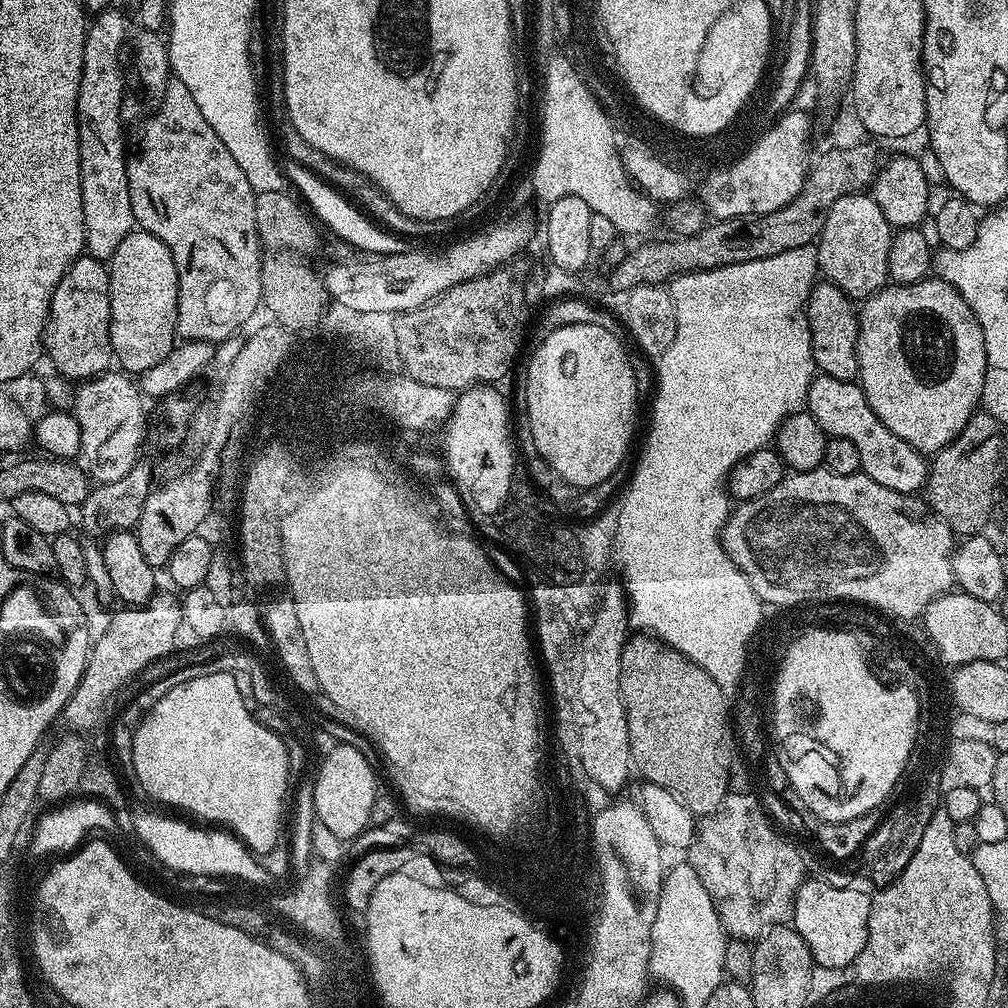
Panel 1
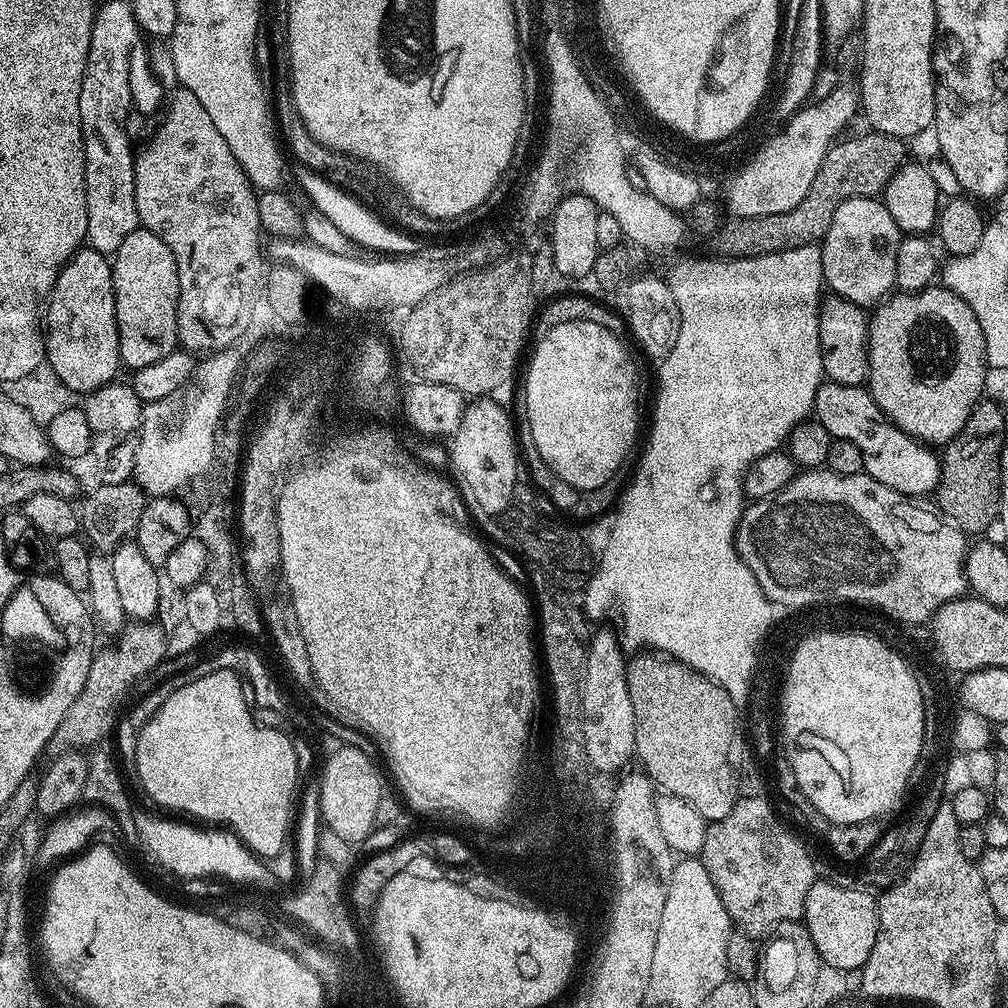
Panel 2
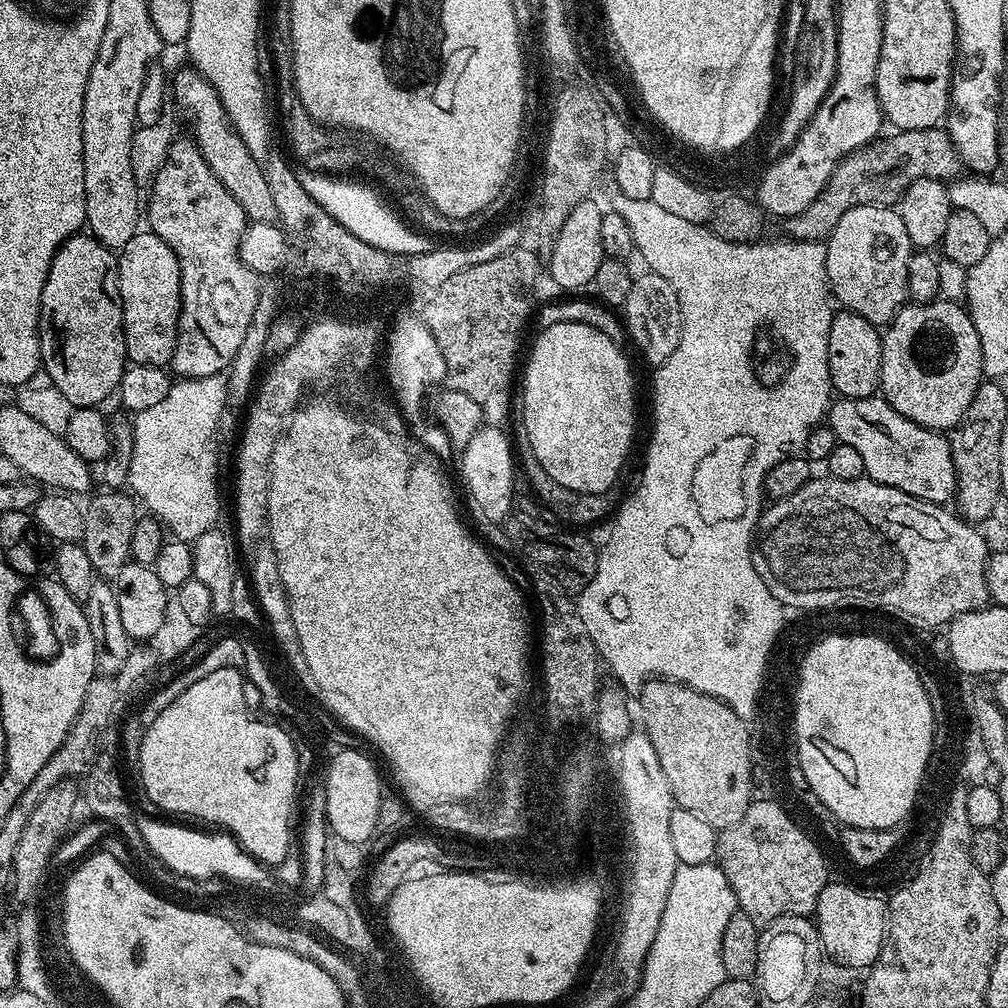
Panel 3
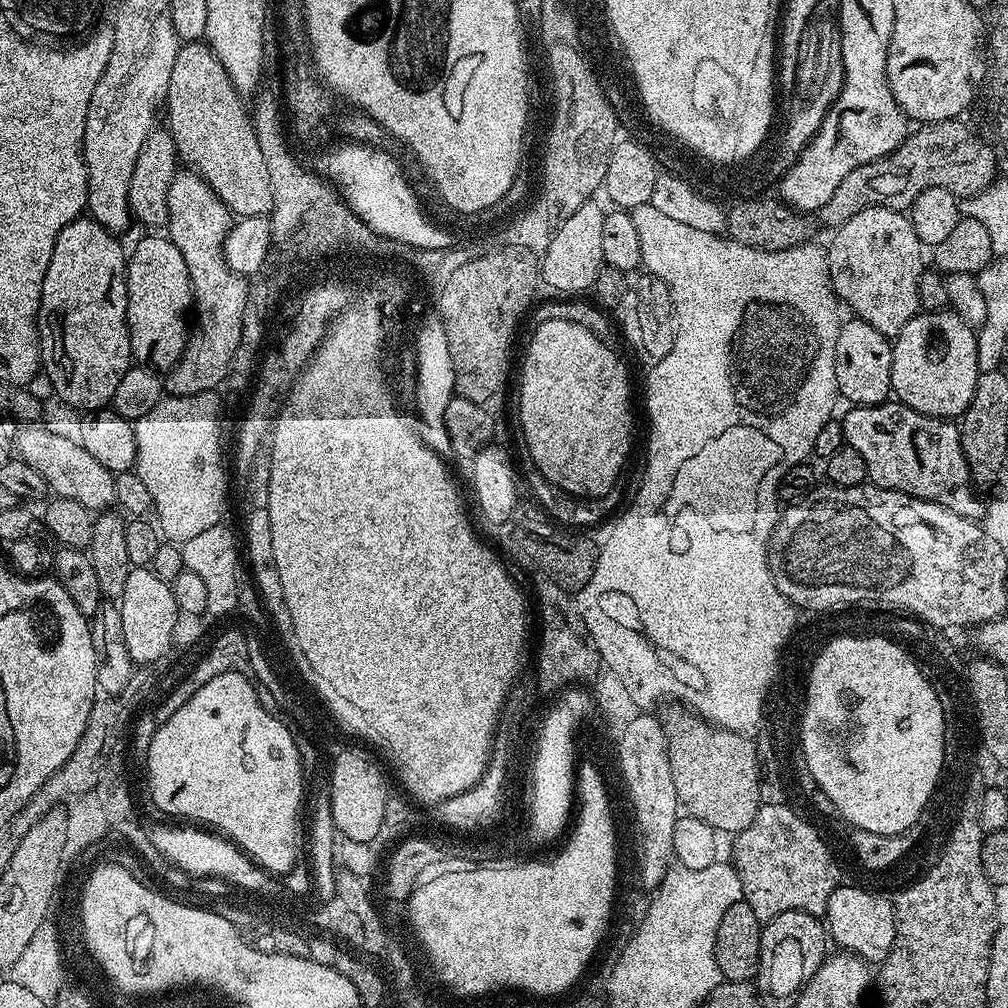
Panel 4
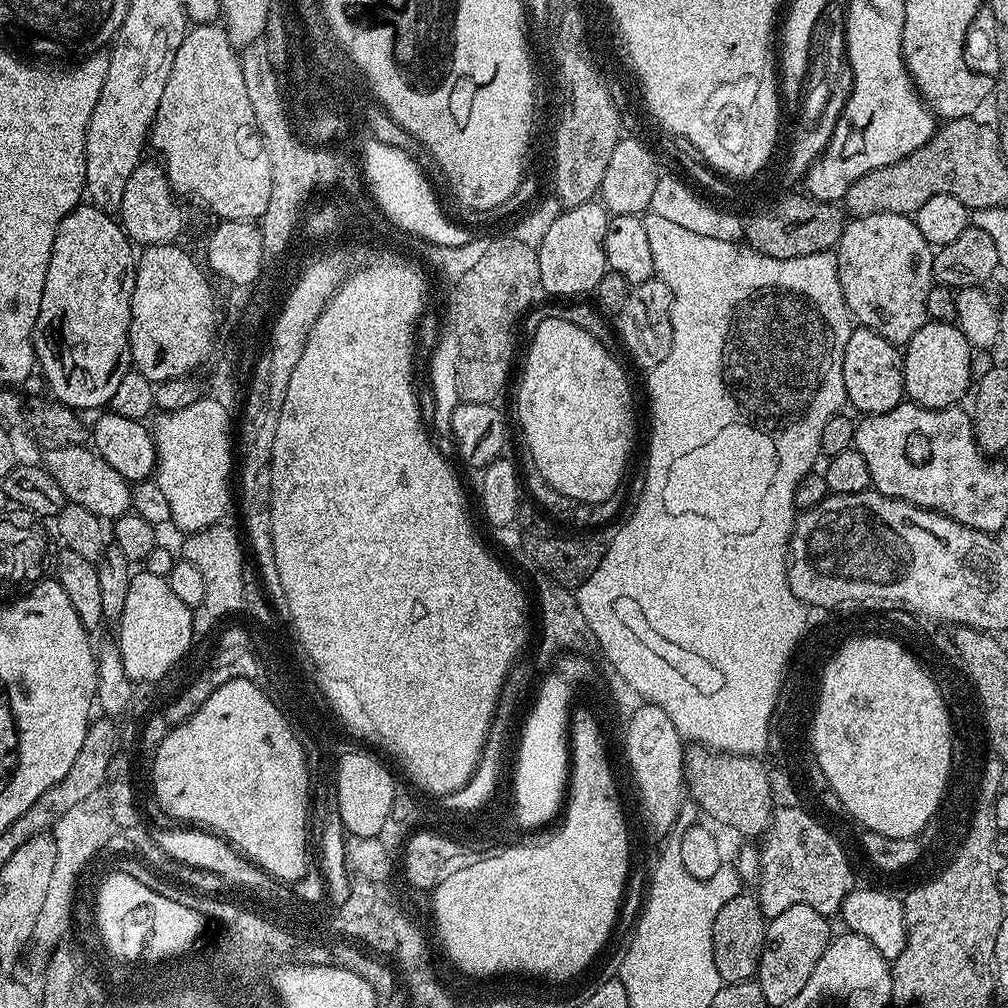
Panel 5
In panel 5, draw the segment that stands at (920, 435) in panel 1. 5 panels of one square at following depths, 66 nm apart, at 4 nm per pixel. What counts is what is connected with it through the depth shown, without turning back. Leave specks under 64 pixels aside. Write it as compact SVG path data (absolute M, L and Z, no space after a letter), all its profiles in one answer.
M932 320L925 322L910 338L902 352L904 366L904 395L913 404L920 404L924 408L950 408L961 403L964 395L969 395L970 385L973 383L972 357L974 349L972 343L962 334L959 323L946 320Z

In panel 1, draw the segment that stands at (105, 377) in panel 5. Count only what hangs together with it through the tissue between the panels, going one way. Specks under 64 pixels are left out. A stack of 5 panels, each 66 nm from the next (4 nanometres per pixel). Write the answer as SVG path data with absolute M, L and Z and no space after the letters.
M81 254L66 270L52 295L48 307L48 320L44 323L46 356L68 380L83 382L109 371L114 357L110 342L110 282L105 261Z

